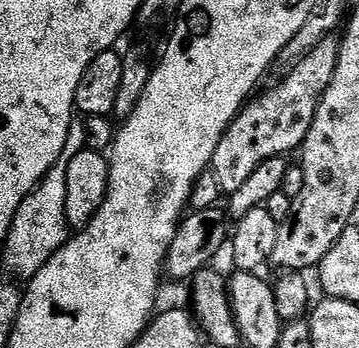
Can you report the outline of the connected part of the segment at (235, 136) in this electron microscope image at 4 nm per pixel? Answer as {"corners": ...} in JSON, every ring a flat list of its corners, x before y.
{"corners":[[333,37,319,41,315,49,282,74,285,76,278,87,269,87,265,92,262,90,254,94,231,120,215,149,211,164,215,181,226,196,241,188,243,181,247,181,247,177,251,177,263,161,280,155,288,156,289,151,296,152,300,148,307,137,307,129,311,129,311,121,315,121,315,109,319,109,319,101,323,93,327,93,327,85,331,85,335,61,339,59,337,44,338,40]]}

